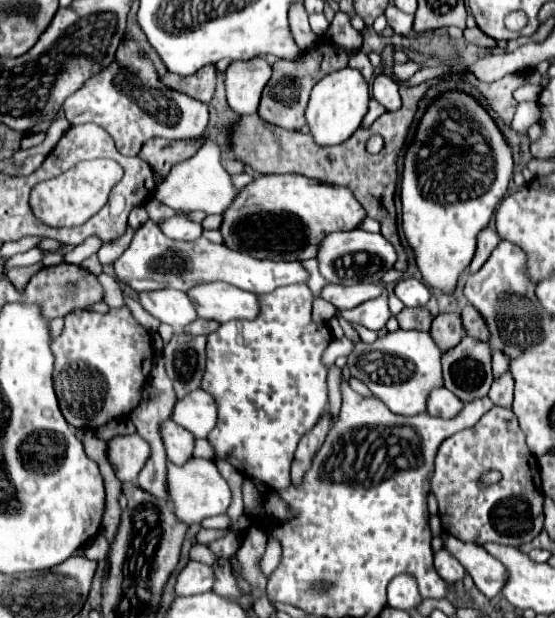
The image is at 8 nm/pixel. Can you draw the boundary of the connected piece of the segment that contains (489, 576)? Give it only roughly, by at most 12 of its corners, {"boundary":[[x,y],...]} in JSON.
{"boundary":[[443,533],[443,545],[487,599],[501,595],[505,565],[481,545]]}

